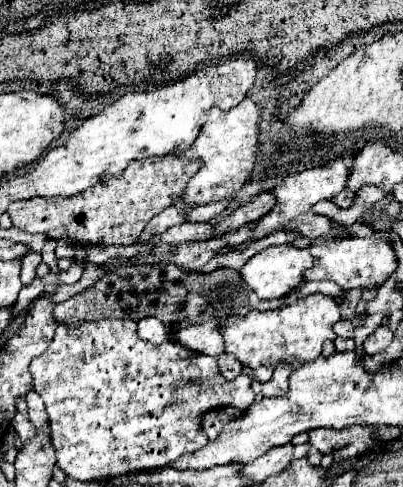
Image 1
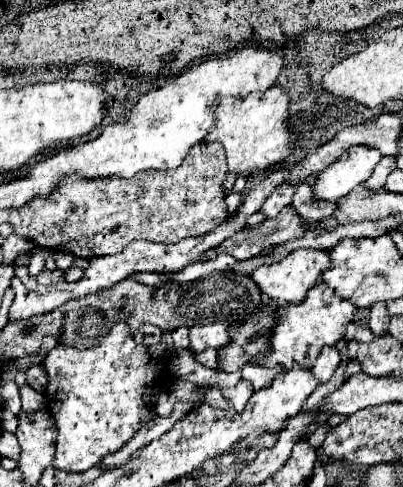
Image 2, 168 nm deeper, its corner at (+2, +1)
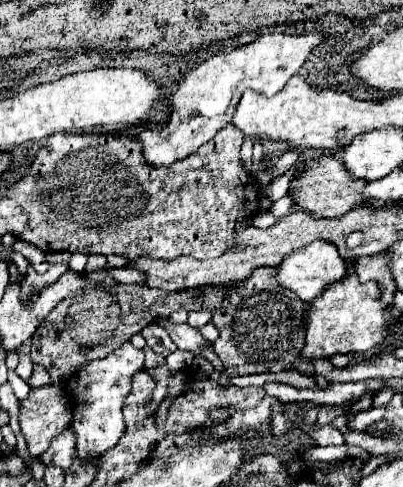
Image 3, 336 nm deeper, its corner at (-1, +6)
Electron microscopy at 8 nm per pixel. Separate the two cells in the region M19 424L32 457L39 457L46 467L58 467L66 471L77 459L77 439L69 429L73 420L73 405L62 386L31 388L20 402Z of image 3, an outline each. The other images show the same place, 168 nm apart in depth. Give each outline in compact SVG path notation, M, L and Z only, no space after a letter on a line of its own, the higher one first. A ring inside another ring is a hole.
M48 384L43 388L31 388L20 402L19 413L20 430L26 439L28 451L32 457L40 457L51 446L54 437L69 428L73 420L73 405L62 386Z
M66 428L51 442L48 450L39 457L46 467L58 467L66 471L77 459L77 439L71 429Z

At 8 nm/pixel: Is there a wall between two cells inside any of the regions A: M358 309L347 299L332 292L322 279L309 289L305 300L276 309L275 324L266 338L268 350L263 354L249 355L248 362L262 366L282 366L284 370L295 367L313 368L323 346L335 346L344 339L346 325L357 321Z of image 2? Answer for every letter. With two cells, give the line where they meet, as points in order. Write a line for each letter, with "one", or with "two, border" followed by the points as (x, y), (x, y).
A: one

